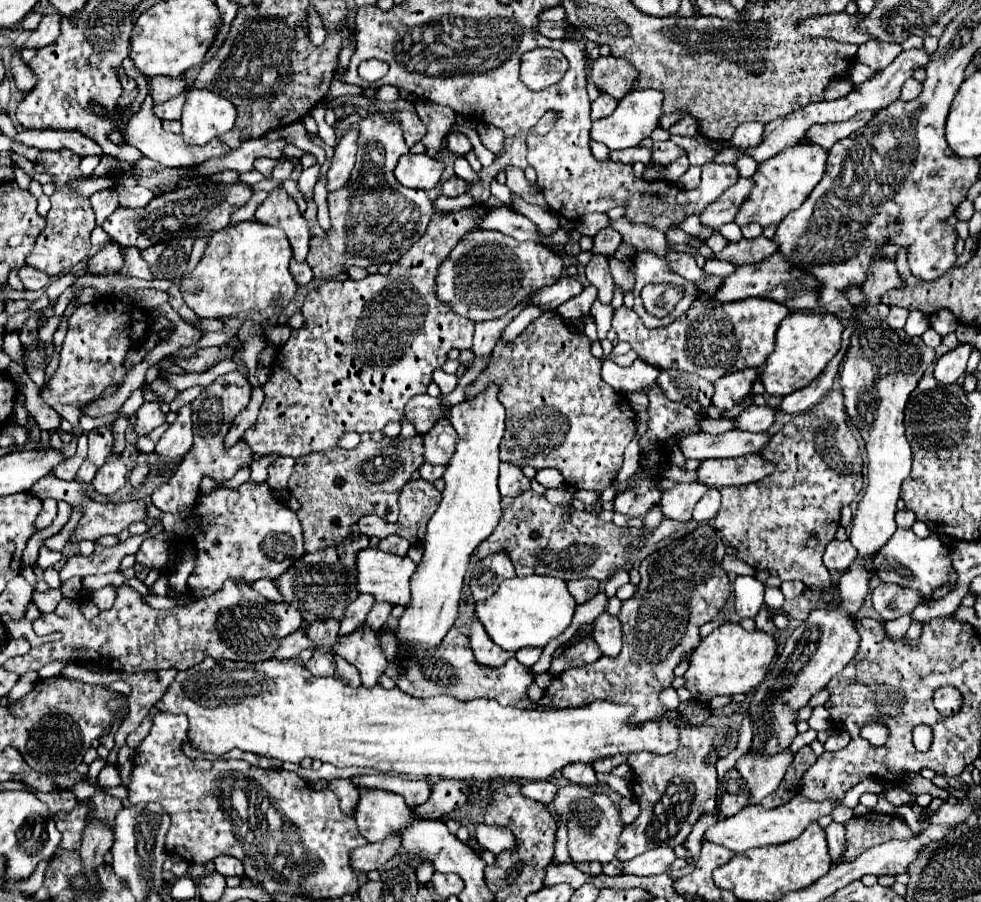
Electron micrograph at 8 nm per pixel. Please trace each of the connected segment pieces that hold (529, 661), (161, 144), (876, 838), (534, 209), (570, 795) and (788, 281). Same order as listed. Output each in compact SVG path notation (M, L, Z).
M522 648L522 650L518 650L514 656L516 656L516 660L522 662L524 666L534 666L534 664L538 662L540 654L542 654L542 650L536 650L536 648Z
M150 96L142 104L140 112L134 114L128 120L128 128L126 128L124 136L126 136L126 142L132 144L132 146L136 146L144 156L160 162L162 166L172 166L172 168L180 168L180 166L200 166L200 164L204 164L210 158L220 158L220 156L224 156L224 154L230 152L230 148L220 138L208 142L208 146L188 146L188 144L182 142L180 134L166 132L162 128L162 120L156 118L156 114L152 110L152 98Z
M868 812L864 816L854 816L846 822L846 838L848 838L848 854L844 860L860 856L864 850L882 844L890 838L912 838L914 832L906 826L900 816L886 816L878 812Z
M514 194L514 200L516 200L516 208L514 210L524 214L524 216L528 216L538 226L542 236L550 236L558 228L560 218L556 218L556 214L552 214L552 210L548 210L544 206L538 206L538 204L528 204L522 198L518 198L516 194Z
M566 784L558 790L554 800L546 806L556 822L566 820L568 826L568 854L570 862L612 862L618 850L618 836L624 822L618 816L616 804L606 794L594 794L588 786Z
M772 254L766 262L758 262L756 266L738 266L734 274L730 274L722 286L716 290L714 300L716 302L738 302L746 298L772 298L782 304L786 304L790 310L812 310L816 308L816 294L812 292L816 286L814 278L808 278L808 274L802 274L792 266L790 262L784 262L780 254Z

